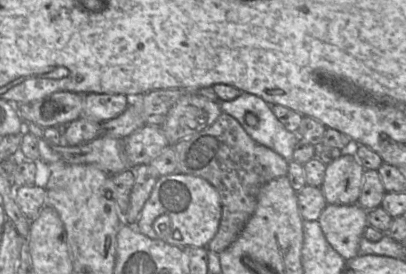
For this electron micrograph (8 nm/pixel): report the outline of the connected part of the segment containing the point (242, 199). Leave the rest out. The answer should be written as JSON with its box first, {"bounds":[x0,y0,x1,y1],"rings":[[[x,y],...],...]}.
{"bounds":[175,112,289,254],"rings":[[[222,112],[208,128],[175,144],[177,172],[202,177],[218,191],[222,215],[218,231],[207,249],[220,254],[240,235],[255,212],[260,188],[269,181],[287,176],[289,163],[278,153],[254,141],[232,116]]]}

